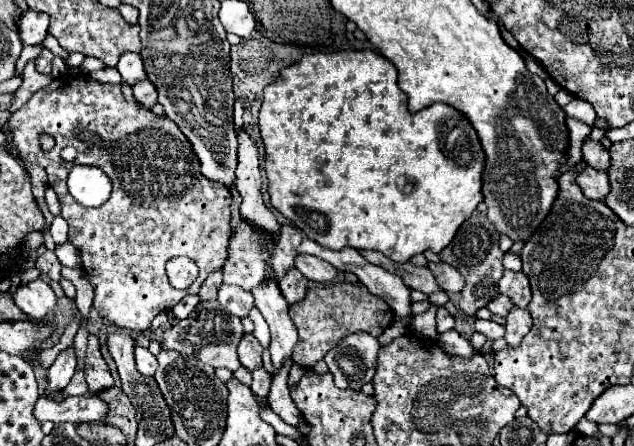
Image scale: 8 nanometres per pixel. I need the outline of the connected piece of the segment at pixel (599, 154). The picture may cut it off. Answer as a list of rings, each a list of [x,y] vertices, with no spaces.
[[[585,138],[585,140],[583,140],[581,154],[583,154],[583,160],[585,160],[589,166],[599,168],[599,170],[607,170],[607,164],[609,164],[609,152],[603,148],[601,142],[591,140],[591,138]]]

